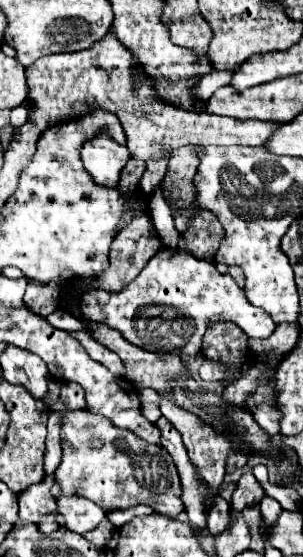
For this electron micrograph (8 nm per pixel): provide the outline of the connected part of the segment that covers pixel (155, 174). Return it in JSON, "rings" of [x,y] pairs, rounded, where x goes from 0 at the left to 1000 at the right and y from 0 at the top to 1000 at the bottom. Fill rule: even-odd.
{"rings":[[[554,282],[482,289],[482,311],[475,311],[469,325],[462,325],[462,343],[469,343],[475,354],[488,354],[502,346],[508,332],[535,329],[548,307],[554,307]]]}

